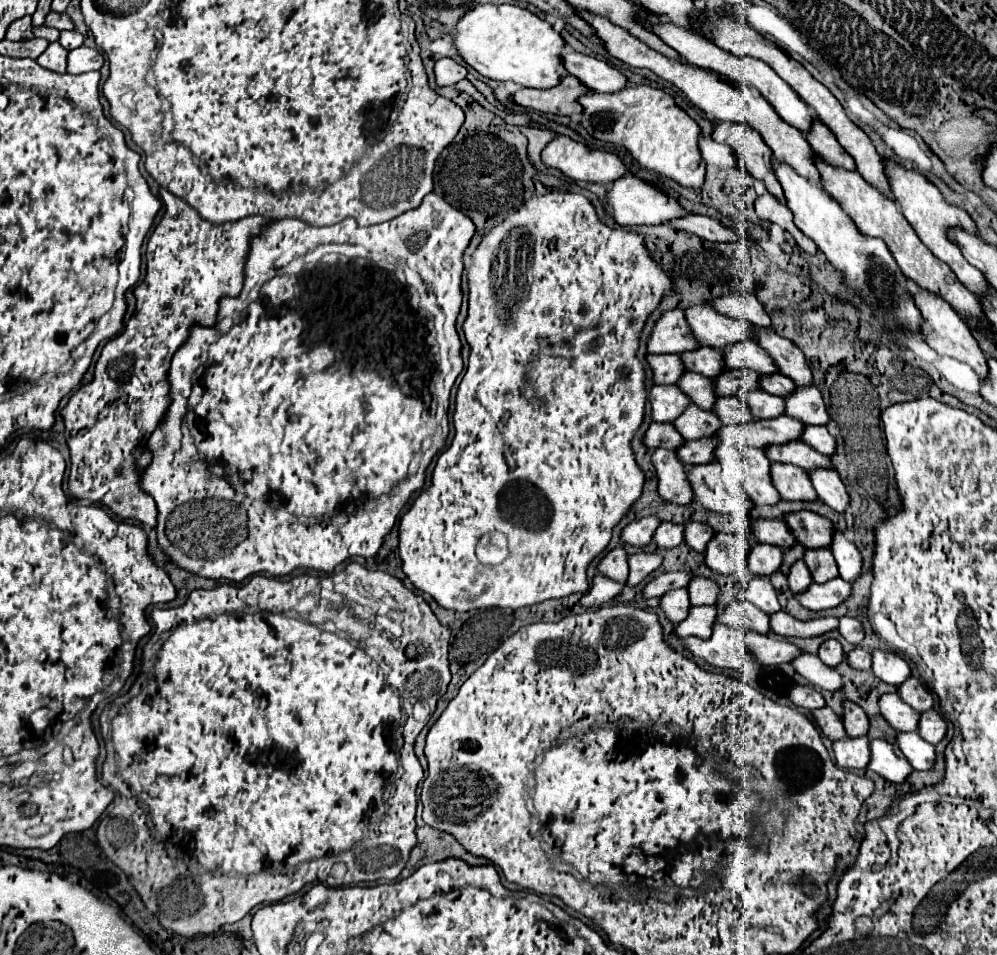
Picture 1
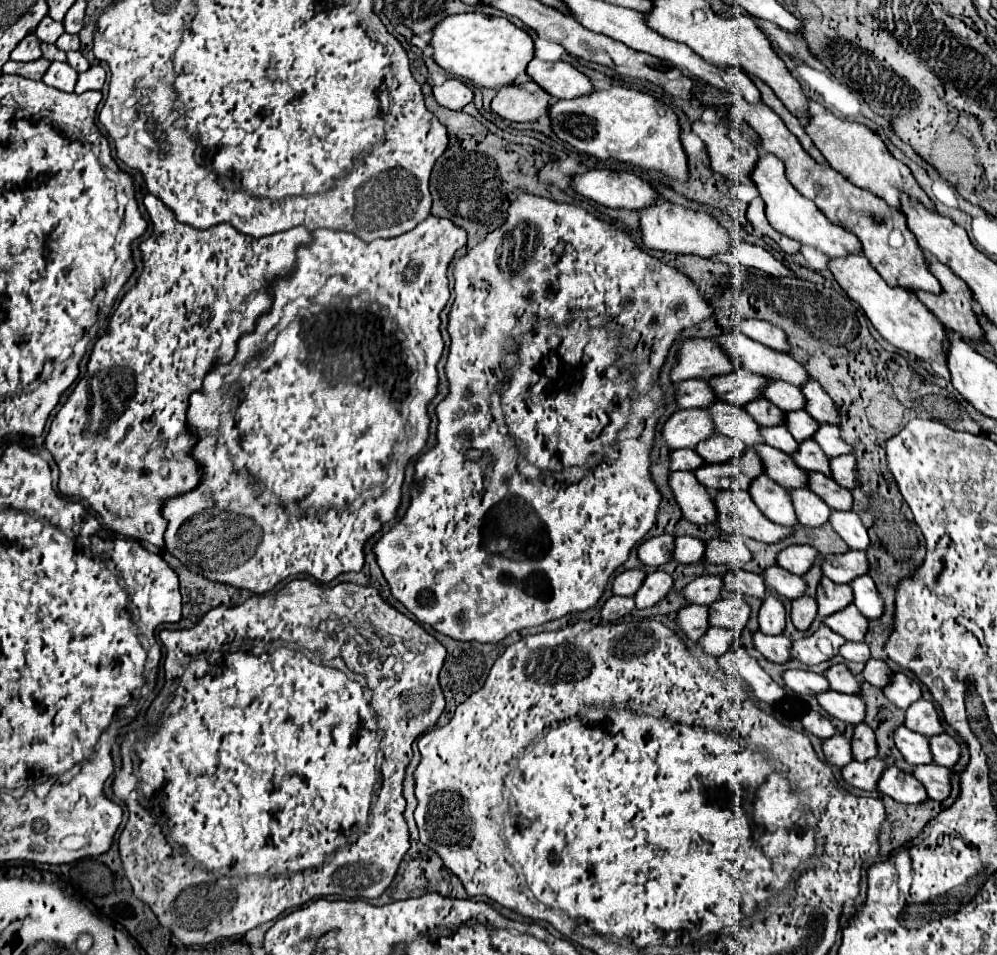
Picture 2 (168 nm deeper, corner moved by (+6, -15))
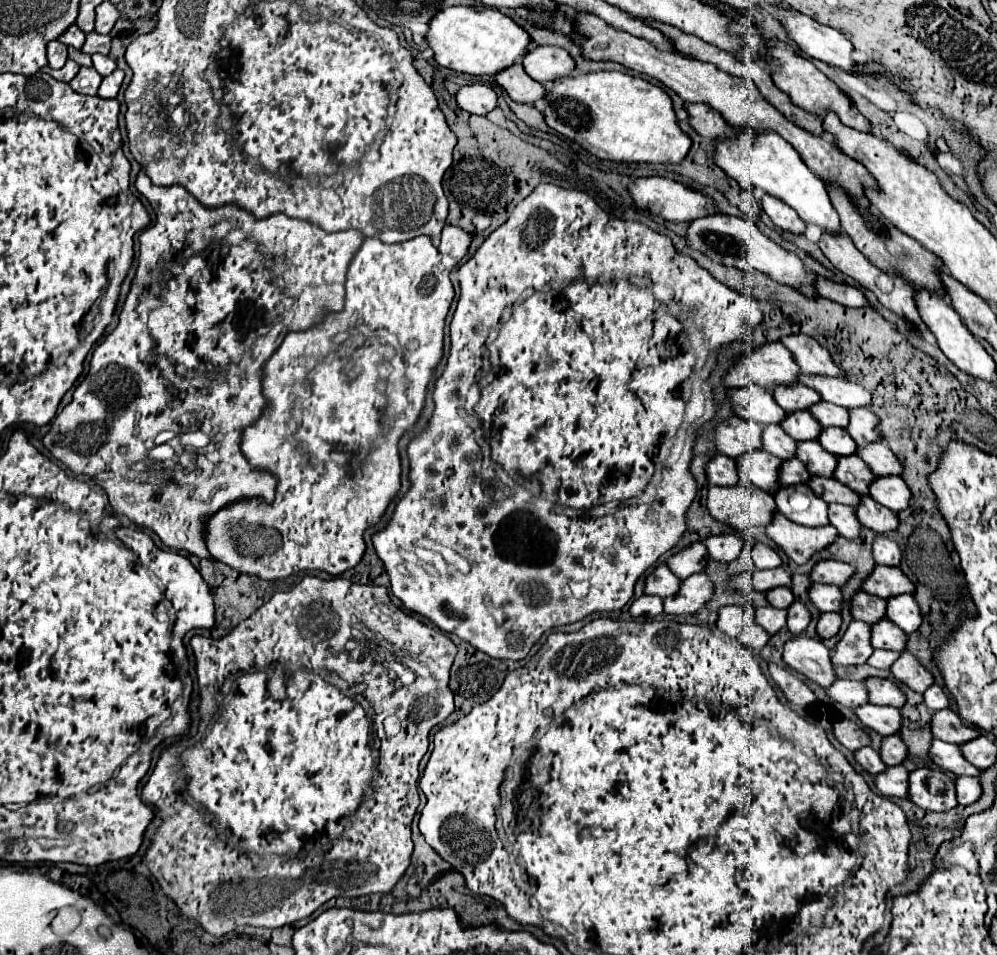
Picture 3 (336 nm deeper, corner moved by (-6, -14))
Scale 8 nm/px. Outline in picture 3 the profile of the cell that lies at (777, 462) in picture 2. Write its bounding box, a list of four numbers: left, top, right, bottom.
[808,476,860,506]

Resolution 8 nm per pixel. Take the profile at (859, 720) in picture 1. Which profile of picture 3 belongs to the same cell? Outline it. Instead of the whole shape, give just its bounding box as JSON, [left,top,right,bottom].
[880,734,906,766]

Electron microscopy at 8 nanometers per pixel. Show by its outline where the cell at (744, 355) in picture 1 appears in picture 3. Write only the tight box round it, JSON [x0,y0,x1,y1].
[810,402,848,428]

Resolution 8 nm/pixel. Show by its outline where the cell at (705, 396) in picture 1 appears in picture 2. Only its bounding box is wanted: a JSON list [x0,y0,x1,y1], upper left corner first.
[706,401,764,447]

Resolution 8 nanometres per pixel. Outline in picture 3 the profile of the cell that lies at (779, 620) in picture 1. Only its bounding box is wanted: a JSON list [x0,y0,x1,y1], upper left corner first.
[832,620,874,664]

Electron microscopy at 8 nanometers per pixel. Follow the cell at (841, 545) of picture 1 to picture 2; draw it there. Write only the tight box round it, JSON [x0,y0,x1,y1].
[848,575,882,619]

